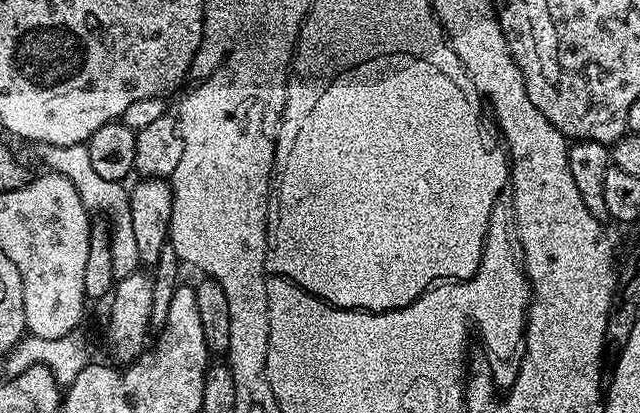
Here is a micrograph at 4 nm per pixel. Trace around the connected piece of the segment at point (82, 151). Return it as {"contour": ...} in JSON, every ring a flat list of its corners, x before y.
{"contour":[[40,143,37,151,43,154,43,161,49,166,46,168,65,176,69,181,73,181,73,189,77,189,81,201,88,209,103,206,107,210,107,215,111,218,109,234,111,236,111,252,113,253,113,273,116,280,124,279,133,274,139,263,139,254,137,253,137,241,133,241,131,205,128,196,125,194,124,184,105,181,105,177,101,177,95,172,86,143,78,143,77,145]]}

